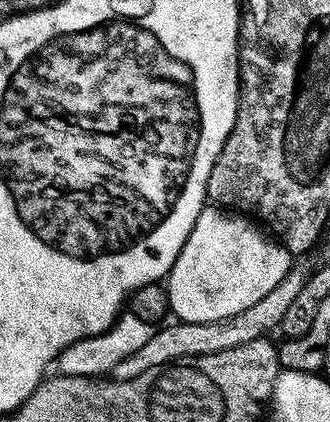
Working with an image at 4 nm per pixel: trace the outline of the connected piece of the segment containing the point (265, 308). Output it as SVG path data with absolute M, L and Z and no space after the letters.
M291 268L260 300L230 317L214 321L174 321L171 322L174 323L172 325L168 323L157 328L140 350L134 351L132 355L125 356L116 363L111 376L117 381L127 381L143 374L146 370L151 370L152 367L166 365L170 361L231 350L240 343L248 343L252 339L269 334L268 331L274 327L276 329L281 324L287 305L293 301L294 296L297 296L305 278L306 276L300 273L298 268Z

